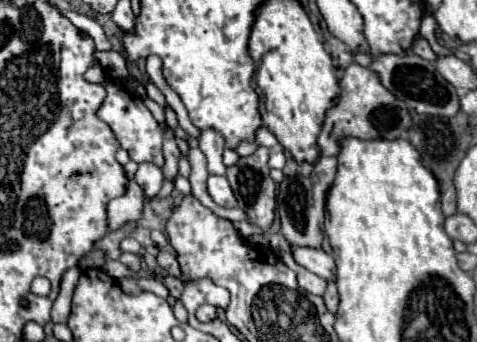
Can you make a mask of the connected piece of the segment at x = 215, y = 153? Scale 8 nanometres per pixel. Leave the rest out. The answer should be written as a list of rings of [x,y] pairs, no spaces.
[[[206,129],[200,135],[200,149],[208,159],[208,171],[214,175],[226,175],[226,165],[222,163],[222,151],[224,151],[224,139],[212,131]]]

